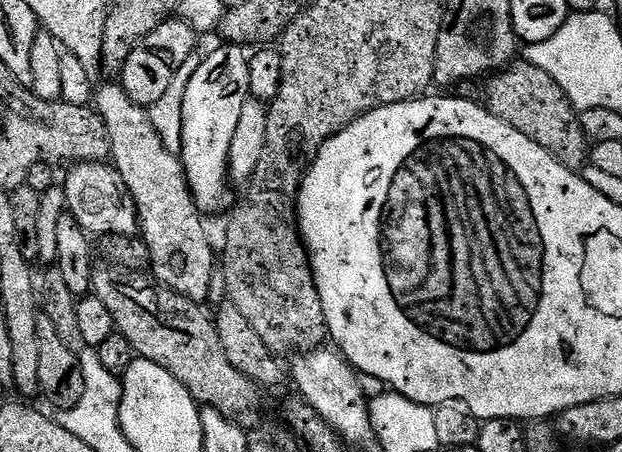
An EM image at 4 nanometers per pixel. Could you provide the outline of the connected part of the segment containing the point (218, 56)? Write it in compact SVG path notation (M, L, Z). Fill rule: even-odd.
M221 45L209 56L203 58L200 69L192 73L192 81L188 81L188 93L184 93L184 129L182 130L182 150L180 158L198 210L209 211L227 210L226 202L230 199L231 180L228 178L228 164L232 149L232 133L236 133L236 121L240 121L240 109L244 109L248 98L246 68L248 66L248 51L242 45Z

